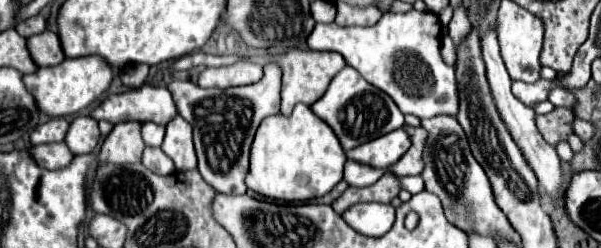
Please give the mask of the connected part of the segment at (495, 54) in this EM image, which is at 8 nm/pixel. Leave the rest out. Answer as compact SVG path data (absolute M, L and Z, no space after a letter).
M491 26L489 30L481 32L481 42L483 42L483 60L485 60L485 66L487 66L487 80L489 80L489 86L491 86L491 92L493 92L493 98L495 98L495 106L503 118L503 122L507 124L513 140L519 144L521 152L525 154L529 166L533 168L533 172L537 174L539 178L539 184L541 184L541 190L553 200L561 200L563 198L563 192L565 192L565 184L563 184L563 170L561 170L561 160L557 156L557 150L555 146L547 144L543 140L543 136L539 134L539 130L535 128L535 112L529 108L529 106L523 106L523 102L519 102L513 92L511 92L511 78L507 74L507 68L503 66L503 58L499 54L499 42L495 38L495 26Z

